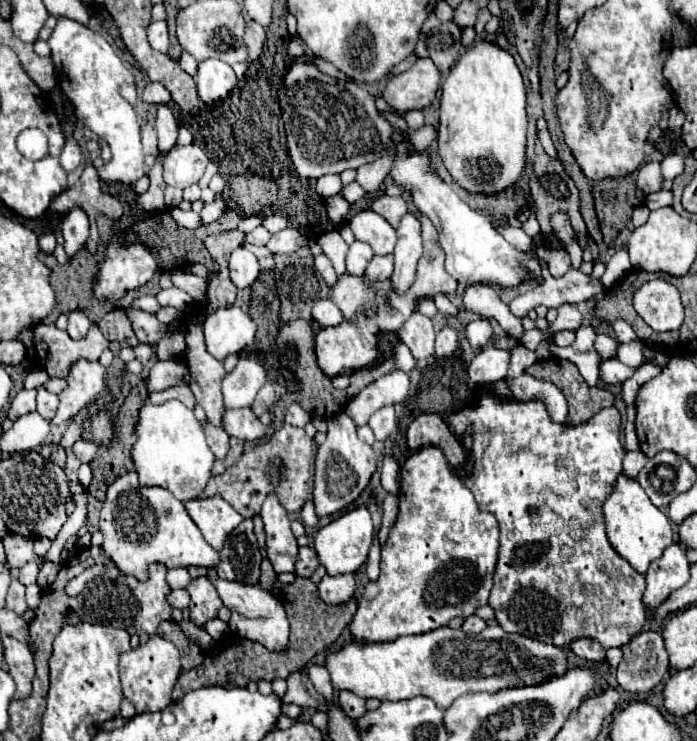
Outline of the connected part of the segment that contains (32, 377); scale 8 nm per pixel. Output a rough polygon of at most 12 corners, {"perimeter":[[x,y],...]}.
{"perimeter":[[44,369],[28,373],[24,381],[26,389],[42,387],[48,381]]}

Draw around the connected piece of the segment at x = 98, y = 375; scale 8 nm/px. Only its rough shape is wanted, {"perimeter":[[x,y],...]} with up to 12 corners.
{"perimeter":[[76,361],[52,425],[62,427],[106,391],[98,361]]}

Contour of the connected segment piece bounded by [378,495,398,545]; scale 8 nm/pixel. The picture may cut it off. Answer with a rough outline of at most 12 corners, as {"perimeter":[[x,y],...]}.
{"perimeter":[[388,495],[382,503],[380,545],[386,543],[390,525],[398,515],[398,497]]}

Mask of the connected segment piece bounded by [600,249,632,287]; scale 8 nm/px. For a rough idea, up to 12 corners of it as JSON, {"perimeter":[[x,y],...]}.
{"perimeter":[[618,251],[600,277],[604,287],[612,287],[632,271],[628,253]]}

